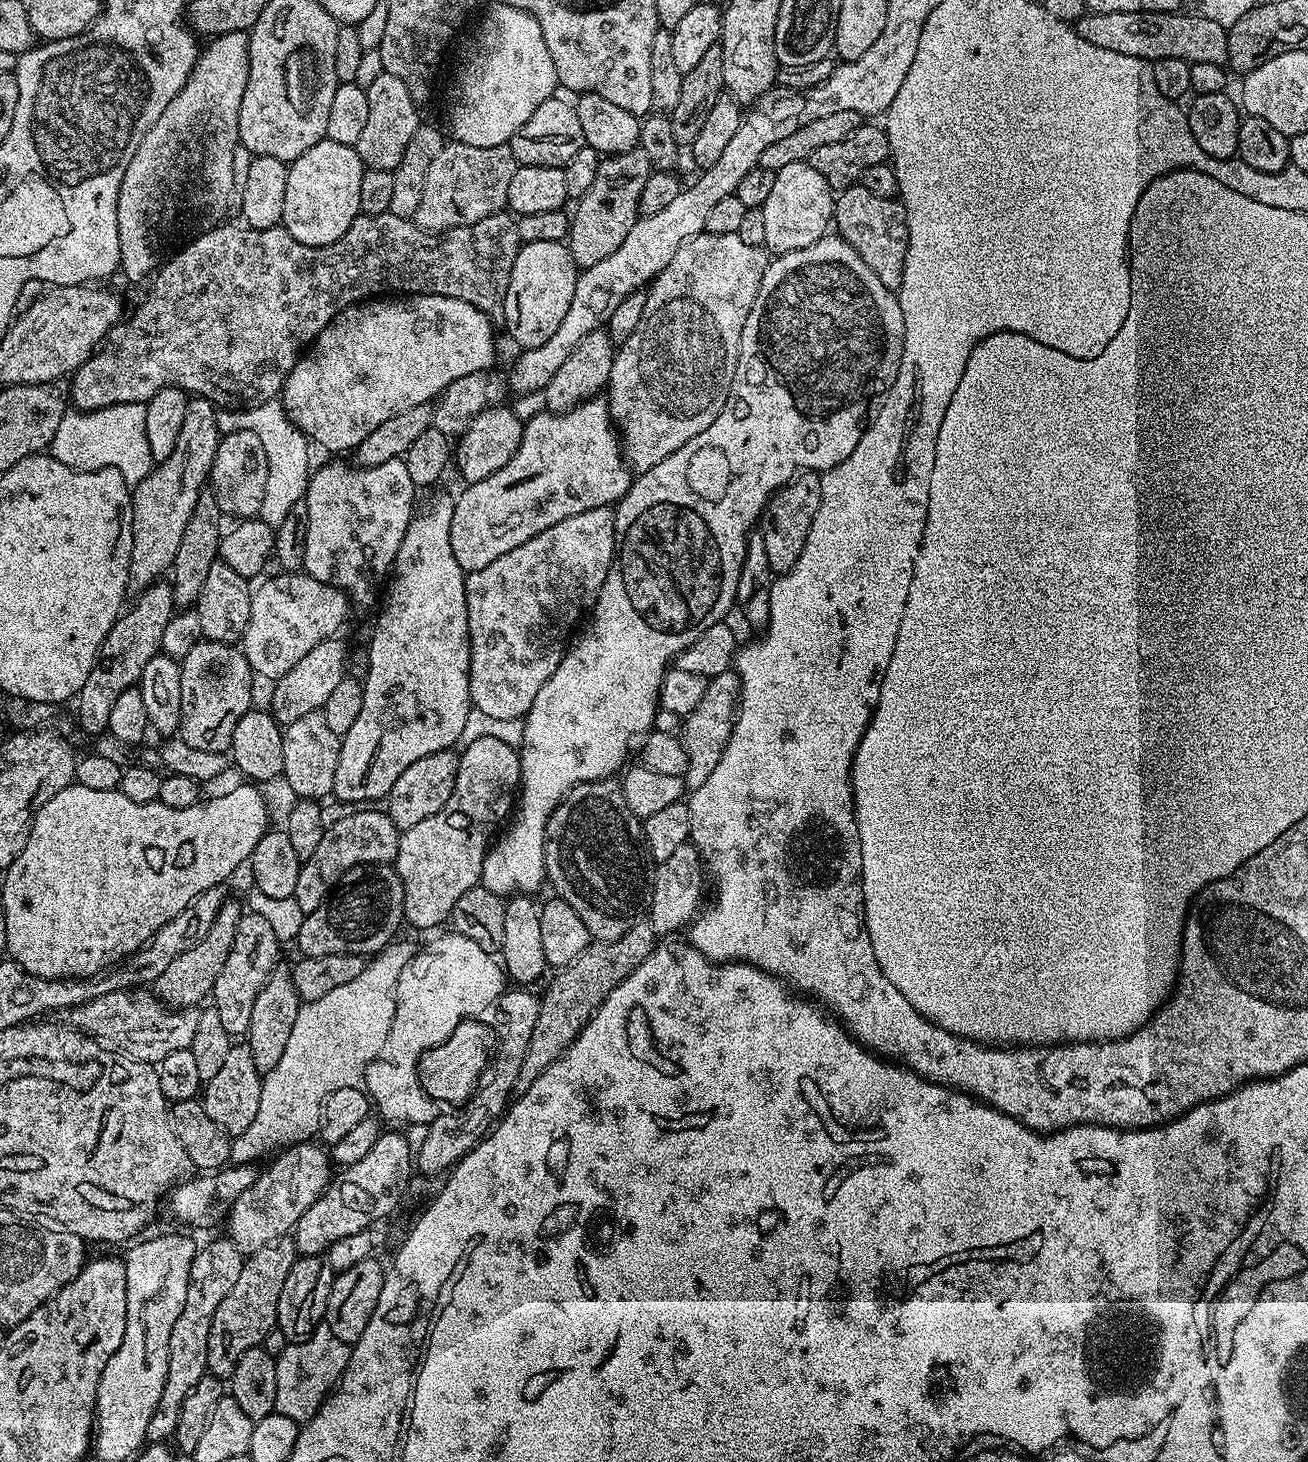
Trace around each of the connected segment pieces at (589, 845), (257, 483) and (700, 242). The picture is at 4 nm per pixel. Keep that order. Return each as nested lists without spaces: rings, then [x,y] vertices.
[[[605,778],[603,780],[591,780],[585,784],[579,784],[574,786],[567,794],[564,795],[564,799],[560,801],[560,804],[550,814],[548,824],[544,828],[544,866],[546,869],[546,880],[550,885],[552,883],[551,891],[559,896],[564,892],[564,895],[559,899],[564,899],[568,896],[566,902],[572,900],[573,904],[576,904],[577,908],[580,908],[578,918],[587,920],[589,922],[601,920],[602,923],[608,924],[611,939],[622,938],[624,934],[630,930],[634,921],[632,918],[632,912],[636,912],[636,904],[640,904],[640,892],[644,892],[644,859],[649,857],[647,848],[644,847],[644,833],[642,831],[642,821],[634,814],[630,814],[630,806],[626,806],[626,798],[622,794],[620,789],[620,780],[616,778]]]
[[[238,430],[237,433],[221,435],[210,477],[210,490],[214,498],[218,498],[221,513],[225,517],[236,516],[232,518],[255,517],[262,506],[262,498],[265,497],[267,473],[266,450],[258,434],[250,430]]]
[[[704,232],[692,240],[684,241],[678,254],[674,254],[674,258],[670,258],[670,262],[651,281],[650,287],[647,289],[646,310],[642,310],[642,319],[638,321],[634,334],[630,334],[630,338],[626,338],[626,342],[616,348],[616,357],[612,363],[606,389],[608,416],[612,419],[615,431],[620,437],[620,447],[629,469],[642,473],[658,466],[658,462],[662,462],[662,458],[670,458],[670,454],[674,454],[674,450],[686,446],[686,442],[690,442],[690,438],[702,434],[702,430],[706,430],[706,426],[710,426],[710,422],[714,422],[714,418],[718,418],[718,414],[722,414],[722,406],[726,406],[726,398],[738,362],[738,350],[742,342],[742,326],[746,326],[746,318],[750,318],[750,310],[754,306],[754,298],[758,298],[758,290],[764,277],[764,271],[768,268],[769,259],[769,253],[763,247],[746,246],[746,242],[742,242],[742,238],[736,234],[715,236]]]

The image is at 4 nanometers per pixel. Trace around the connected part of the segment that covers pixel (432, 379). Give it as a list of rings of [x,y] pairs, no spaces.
[[[408,294],[403,298],[369,298],[359,304],[351,304],[350,307],[343,308],[317,334],[307,351],[301,355],[294,370],[290,370],[282,393],[284,412],[290,418],[290,422],[294,422],[294,426],[298,426],[298,430],[302,430],[313,445],[321,444],[322,447],[336,452],[332,454],[344,454],[340,452],[346,451],[347,448],[348,451],[355,450],[362,442],[362,438],[366,438],[366,434],[371,434],[377,426],[382,426],[382,422],[394,418],[394,414],[402,414],[402,410],[410,410],[410,406],[422,406],[435,401],[436,397],[446,390],[446,386],[450,386],[450,382],[454,382],[466,374],[487,373],[492,359],[496,356],[496,336],[492,333],[492,324],[493,321],[482,310],[478,310],[478,306],[474,306],[470,302],[462,302],[462,298]]]

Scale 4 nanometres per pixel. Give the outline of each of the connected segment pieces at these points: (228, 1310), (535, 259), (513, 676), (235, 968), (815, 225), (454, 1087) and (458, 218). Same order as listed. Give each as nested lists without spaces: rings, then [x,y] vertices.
[[[286,1235],[279,1236],[274,1242],[262,1246],[262,1250],[251,1253],[245,1259],[238,1282],[234,1282],[230,1294],[226,1294],[218,1310],[214,1310],[214,1322],[210,1326],[208,1343],[208,1370],[211,1375],[231,1377],[234,1366],[238,1366],[238,1358],[242,1358],[246,1350],[261,1347],[266,1334],[276,1328],[278,1294],[282,1294],[286,1274],[290,1274],[290,1266],[294,1266],[297,1255],[295,1239]]]
[[[564,242],[521,243],[514,270],[510,270],[510,286],[506,286],[502,321],[508,327],[508,336],[523,350],[542,346],[558,330],[570,302],[574,299],[574,286],[578,269]]]
[[[598,506],[594,510],[586,510],[582,514],[574,514],[570,518],[562,518],[550,530],[542,530],[530,542],[510,550],[510,554],[502,554],[502,558],[494,558],[490,566],[482,566],[482,570],[474,570],[467,573],[464,578],[466,586],[466,602],[468,603],[468,637],[470,638],[470,670],[468,681],[470,682],[470,694],[472,695],[472,707],[482,714],[490,714],[493,718],[506,718],[507,720],[523,720],[527,716],[530,706],[534,706],[534,698],[538,698],[538,690],[546,686],[546,678],[558,670],[558,662],[562,662],[566,651],[564,635],[572,628],[572,623],[580,615],[595,608],[596,599],[602,590],[602,582],[606,582],[606,574],[612,565],[612,558],[616,555],[616,509],[612,506]]]
[[[241,915],[238,930],[234,930],[234,946],[230,946],[230,954],[222,965],[222,974],[218,974],[218,982],[214,982],[210,997],[218,1018],[222,1018],[222,1026],[228,1036],[247,1037],[254,1002],[257,1001],[262,986],[266,986],[266,982],[276,971],[276,959],[279,956],[280,940],[276,937],[275,926],[264,916]]]
[[[802,160],[775,169],[775,173],[774,191],[763,207],[766,218],[763,247],[772,254],[802,250],[818,242],[829,231],[834,220],[834,189],[814,166]]]
[[[478,1018],[463,1020],[451,1032],[450,1038],[423,1052],[416,1067],[416,1076],[420,1088],[432,1100],[446,1106],[460,1106],[472,1096],[494,1050],[494,1036],[492,1040],[492,1034],[484,1022]]]
[[[445,143],[438,158],[430,162],[422,203],[415,214],[415,222],[427,232],[448,232],[452,228],[470,228],[482,218],[490,218],[505,211],[510,194],[510,182],[518,165],[508,144],[498,146],[466,146]]]

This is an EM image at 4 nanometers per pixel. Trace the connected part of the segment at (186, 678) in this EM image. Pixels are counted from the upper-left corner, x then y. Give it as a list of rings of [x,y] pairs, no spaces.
[[[201,638],[194,650],[180,661],[182,718],[179,739],[184,740],[186,746],[194,746],[194,750],[227,753],[232,747],[238,718],[253,707],[252,680],[252,667],[239,647]]]

